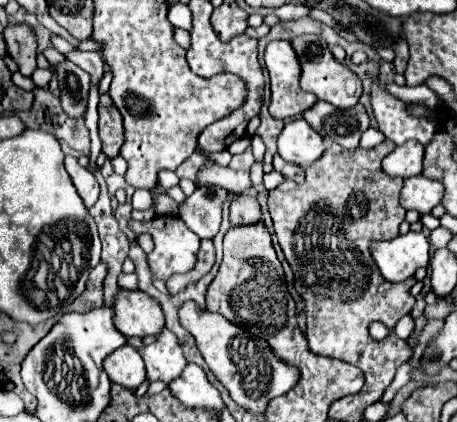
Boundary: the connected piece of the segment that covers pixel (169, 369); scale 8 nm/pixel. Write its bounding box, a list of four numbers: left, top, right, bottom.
[142,328,186,384]

